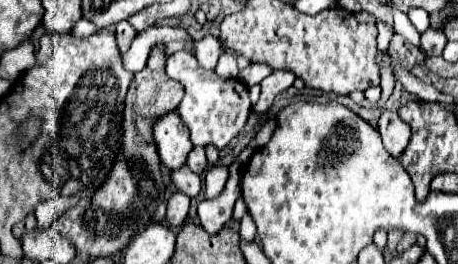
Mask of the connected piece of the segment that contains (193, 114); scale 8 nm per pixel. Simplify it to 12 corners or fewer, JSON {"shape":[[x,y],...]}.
{"shape":[[174,52],[166,74],[186,90],[178,114],[194,146],[222,150],[252,104],[240,80]]}

